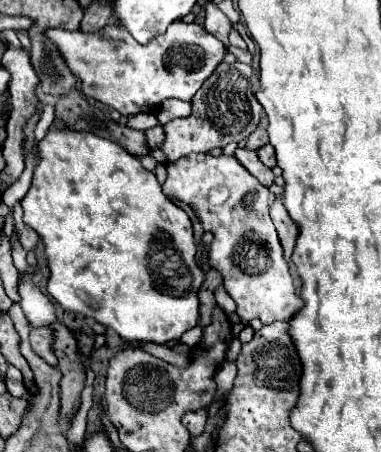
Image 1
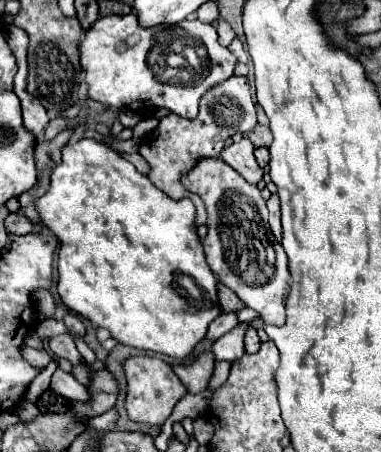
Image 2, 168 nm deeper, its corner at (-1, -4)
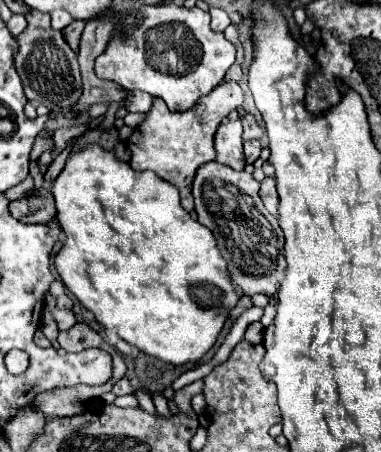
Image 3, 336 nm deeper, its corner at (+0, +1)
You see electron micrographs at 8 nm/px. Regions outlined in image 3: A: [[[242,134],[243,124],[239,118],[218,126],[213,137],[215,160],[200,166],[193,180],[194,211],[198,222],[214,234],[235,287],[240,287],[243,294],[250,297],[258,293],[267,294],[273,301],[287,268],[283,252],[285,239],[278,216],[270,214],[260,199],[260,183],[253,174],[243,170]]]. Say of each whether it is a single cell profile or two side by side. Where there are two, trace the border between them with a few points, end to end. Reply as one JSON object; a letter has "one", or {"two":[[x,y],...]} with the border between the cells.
{"A":{"two":[[215,158],[219,163],[229,165],[236,170],[242,169]]}}

